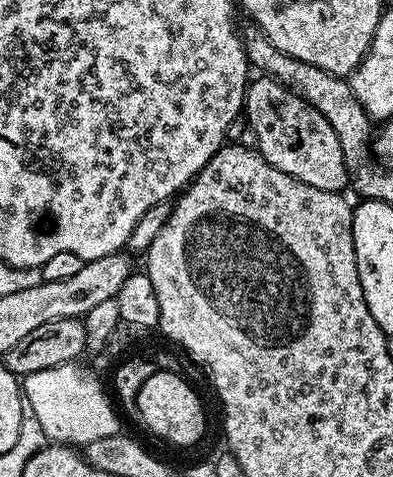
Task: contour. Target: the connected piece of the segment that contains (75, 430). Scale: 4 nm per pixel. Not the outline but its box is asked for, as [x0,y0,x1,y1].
[22,363,122,447]

